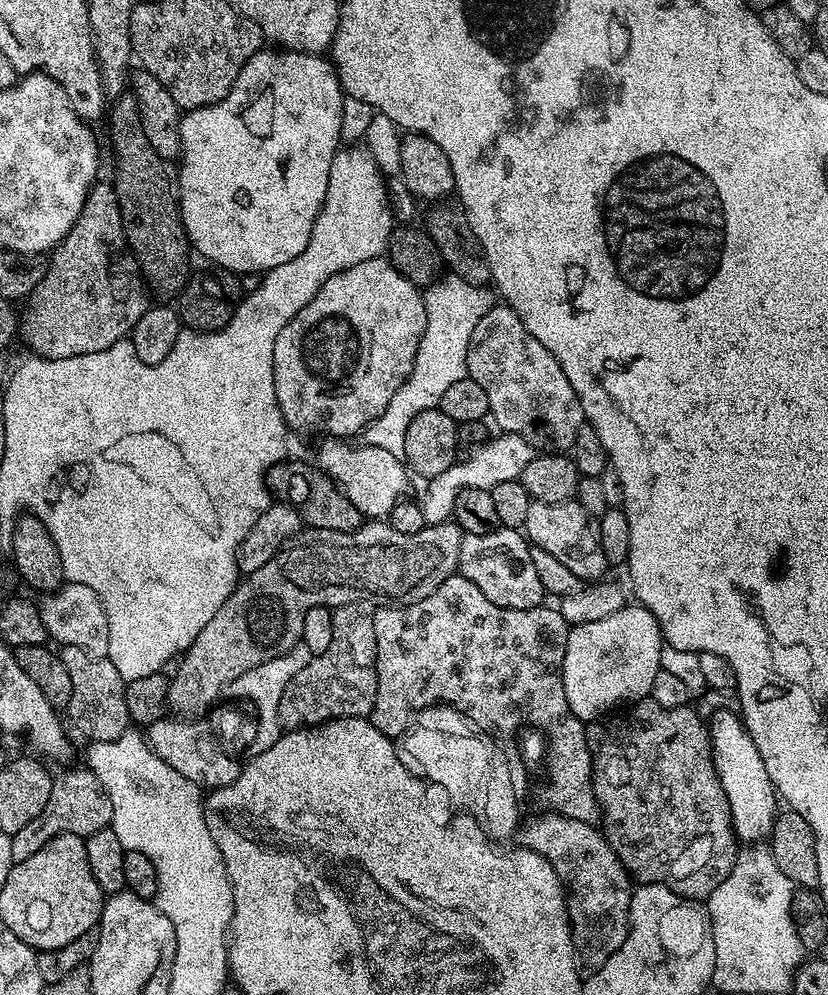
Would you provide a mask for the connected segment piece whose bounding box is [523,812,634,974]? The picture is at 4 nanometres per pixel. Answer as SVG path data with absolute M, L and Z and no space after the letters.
M552 812L550 817L532 825L528 832L528 840L523 845L533 852L540 852L547 858L550 866L554 868L566 890L566 901L568 903L568 923L572 926L572 949L576 952L576 963L579 971L584 974L597 972L626 942L628 933L628 911L634 891L633 881L625 870L614 850L608 845L604 838L604 833L599 827L586 824L583 820L575 818L573 815L559 816L559 813Z

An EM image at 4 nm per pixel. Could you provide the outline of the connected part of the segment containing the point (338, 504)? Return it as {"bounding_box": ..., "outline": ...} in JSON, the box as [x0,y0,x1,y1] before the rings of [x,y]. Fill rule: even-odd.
{"bounding_box":[268,459,362,532],"outline":[[[295,459],[283,460],[274,464],[268,470],[268,490],[277,501],[287,502],[300,513],[301,521],[309,528],[322,530],[338,530],[339,532],[353,532],[360,527],[362,517],[358,506],[346,498],[346,494],[337,486],[334,480],[324,475],[315,463],[303,464]]]}

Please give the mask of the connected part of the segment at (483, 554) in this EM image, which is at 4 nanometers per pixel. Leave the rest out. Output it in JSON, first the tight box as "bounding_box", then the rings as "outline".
{"bounding_box":[459,526,546,610],"outline":[[[499,526],[488,533],[465,534],[460,551],[459,575],[474,582],[478,590],[490,598],[490,602],[503,608],[526,610],[541,607],[546,593],[538,573],[534,571],[534,558],[530,558],[532,547],[525,533],[514,528]]]}

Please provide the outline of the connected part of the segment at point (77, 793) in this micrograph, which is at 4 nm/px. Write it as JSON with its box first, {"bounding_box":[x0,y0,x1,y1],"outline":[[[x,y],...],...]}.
{"bounding_box":[10,766,112,861],"outline":[[[86,766],[72,768],[69,772],[64,772],[61,776],[57,775],[53,779],[50,786],[50,798],[47,800],[42,814],[38,814],[38,818],[34,818],[34,822],[22,826],[22,830],[18,830],[18,834],[11,836],[10,854],[13,861],[25,860],[34,855],[36,851],[42,850],[42,846],[46,846],[46,842],[50,842],[56,836],[74,834],[87,838],[90,834],[107,828],[111,824],[112,807],[102,782],[98,782],[98,778]]]}

